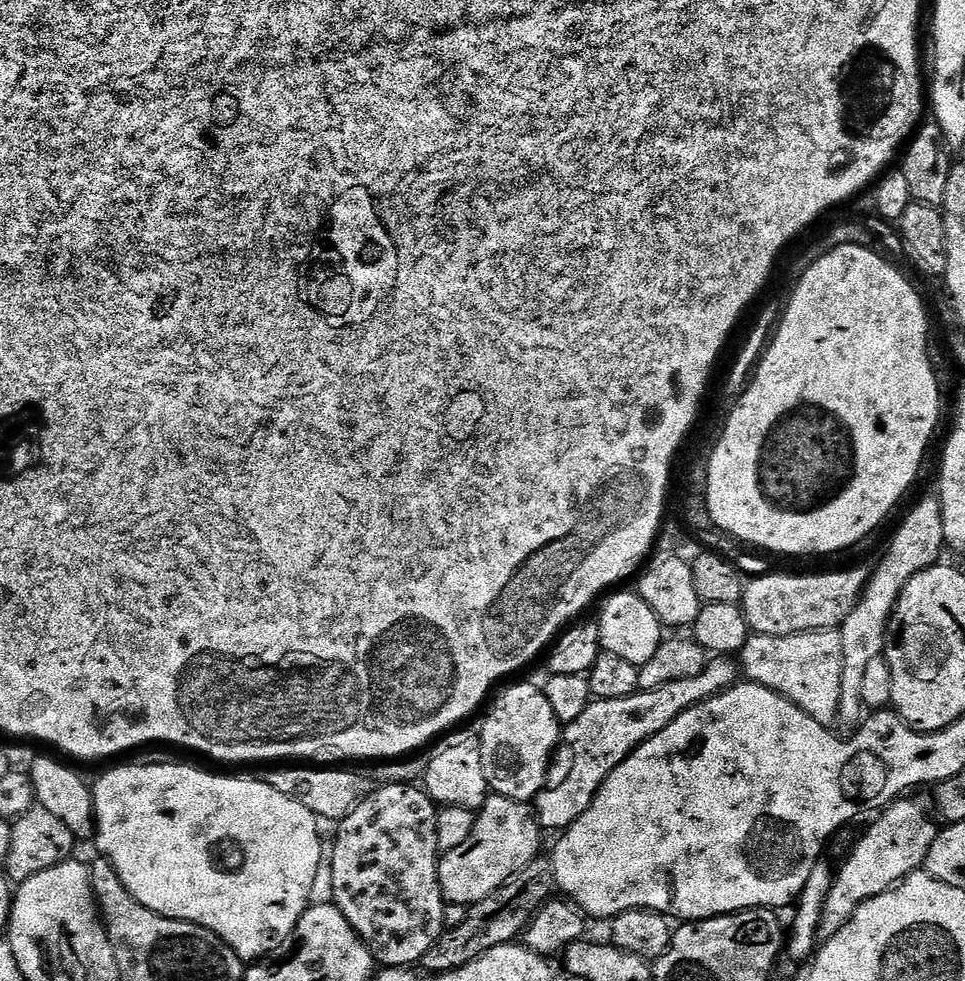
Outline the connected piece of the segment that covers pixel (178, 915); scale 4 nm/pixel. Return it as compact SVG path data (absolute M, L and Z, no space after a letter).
M124 764L121 768L112 768L109 772L102 773L96 784L91 785L91 789L92 805L96 811L94 845L100 851L97 853L103 859L112 861L118 878L122 878L122 886L126 886L133 898L146 906L146 910L154 910L154 914L171 920L181 920L210 929L245 962L260 962L271 957L291 937L298 918L302 918L304 911L310 907L310 886L314 886L318 866L322 863L321 825L317 816L306 810L302 802L294 802L294 798L278 794L278 790L274 790L274 786L270 786L262 778L239 780L236 776L215 776L212 772L191 768L188 764Z

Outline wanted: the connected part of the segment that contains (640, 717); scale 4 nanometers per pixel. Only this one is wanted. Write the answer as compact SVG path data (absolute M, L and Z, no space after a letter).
M712 658L708 665L698 674L698 678L684 678L682 682L670 682L654 692L643 690L621 700L596 700L572 724L567 725L562 732L562 740L572 751L572 765L568 768L568 777L557 788L545 787L536 797L534 807L536 819L541 829L559 833L566 830L594 802L596 792L604 784L604 779L618 767L631 752L661 732L678 714L690 710L696 704L717 696L737 683L738 668L731 659Z

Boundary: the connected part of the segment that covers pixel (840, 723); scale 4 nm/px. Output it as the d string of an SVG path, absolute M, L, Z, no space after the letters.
M939 499L924 500L912 508L912 513L900 524L900 529L892 536L880 565L868 577L860 593L860 600L850 610L838 631L842 638L842 686L838 714L834 728L841 737L853 736L864 725L866 709L862 702L862 685L866 670L874 658L884 655L884 639L888 633L888 619L892 616L894 606L910 578L931 564L941 559L940 551L945 551L946 545L942 534L942 514Z

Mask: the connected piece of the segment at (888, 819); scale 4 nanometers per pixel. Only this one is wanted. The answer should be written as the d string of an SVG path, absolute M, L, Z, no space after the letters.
M901 798L892 801L880 816L860 836L860 841L852 848L852 853L844 860L844 865L835 873L830 892L824 903L824 913L820 923L820 936L827 938L838 934L866 901L895 888L901 880L923 865L928 856L928 847L934 842L938 824L928 817L928 808L920 800Z

